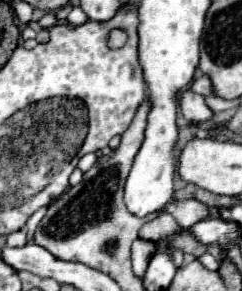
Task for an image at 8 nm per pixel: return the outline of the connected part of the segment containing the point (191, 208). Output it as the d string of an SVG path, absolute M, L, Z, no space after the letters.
M185 199L185 201L171 201L163 211L175 215L175 221L181 227L191 227L197 221L201 221L207 215L207 209L197 199Z

